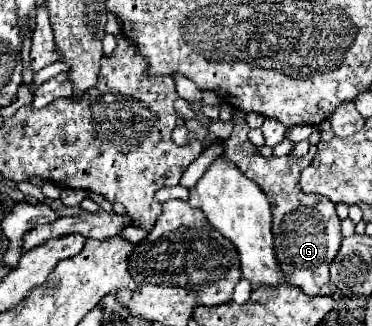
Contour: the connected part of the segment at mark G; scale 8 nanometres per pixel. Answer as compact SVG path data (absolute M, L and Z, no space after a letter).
M234 111L236 125L232 135L222 141L224 153L222 159L232 161L248 179L256 181L262 191L266 193L270 205L272 205L272 215L274 215L274 241L276 241L276 253L280 259L280 265L284 267L284 273L288 275L288 283L298 285L306 295L318 295L324 283L330 281L328 265L332 263L336 251L340 249L340 219L336 215L336 207L332 201L328 201L324 195L318 193L304 193L298 187L298 179L304 167L310 165L314 159L316 145L310 147L306 157L262 157L258 153L258 147L248 139L248 123L246 115L240 111Z

